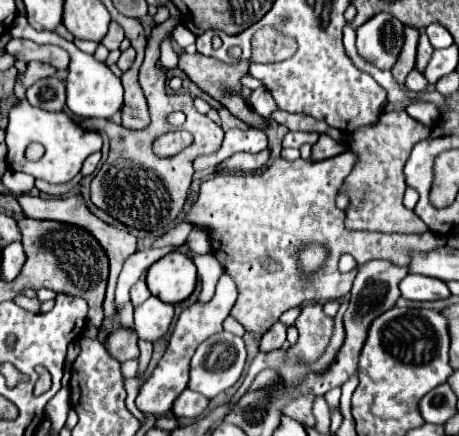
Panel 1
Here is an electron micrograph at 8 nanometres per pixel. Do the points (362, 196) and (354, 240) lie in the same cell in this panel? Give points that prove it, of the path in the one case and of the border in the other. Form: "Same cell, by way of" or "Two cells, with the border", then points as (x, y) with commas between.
Two cells, with the border (343, 210), (344, 214), (346, 214), (346, 226), (349, 229), (355, 231), (370, 231), (386, 234), (423, 234), (426, 233), (428, 230)

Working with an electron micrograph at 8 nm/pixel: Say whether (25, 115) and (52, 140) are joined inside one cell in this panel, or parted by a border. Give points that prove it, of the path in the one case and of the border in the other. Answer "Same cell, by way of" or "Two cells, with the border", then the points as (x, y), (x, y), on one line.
Same cell, by way of (39, 127)

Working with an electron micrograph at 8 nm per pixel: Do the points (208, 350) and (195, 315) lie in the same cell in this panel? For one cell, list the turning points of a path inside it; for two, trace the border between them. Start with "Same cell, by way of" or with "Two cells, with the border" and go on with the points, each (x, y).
Two cells, with the border (188, 388), (190, 362), (196, 348), (203, 341), (209, 339), (211, 335), (216, 335), (224, 330)

